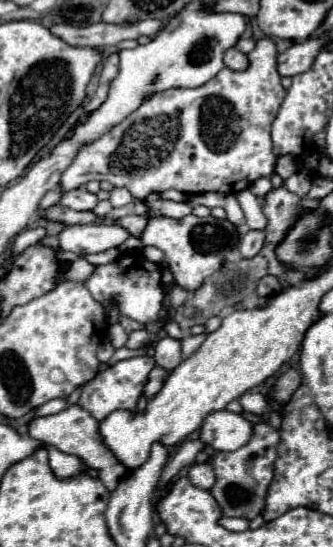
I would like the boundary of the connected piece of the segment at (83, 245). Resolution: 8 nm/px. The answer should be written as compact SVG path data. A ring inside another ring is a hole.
M88 224L66 226L60 232L62 250L76 254L98 254L110 248L118 248L128 240L130 232L118 224Z

